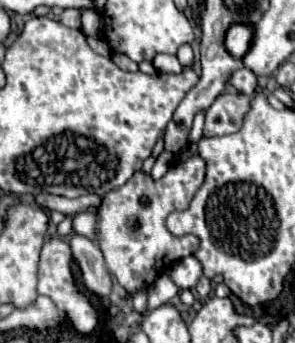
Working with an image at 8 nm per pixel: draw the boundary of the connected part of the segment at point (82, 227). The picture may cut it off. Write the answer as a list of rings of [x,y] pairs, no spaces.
[[[96,209],[78,213],[74,217],[74,233],[84,235],[84,237],[94,241],[94,237],[96,237]]]

